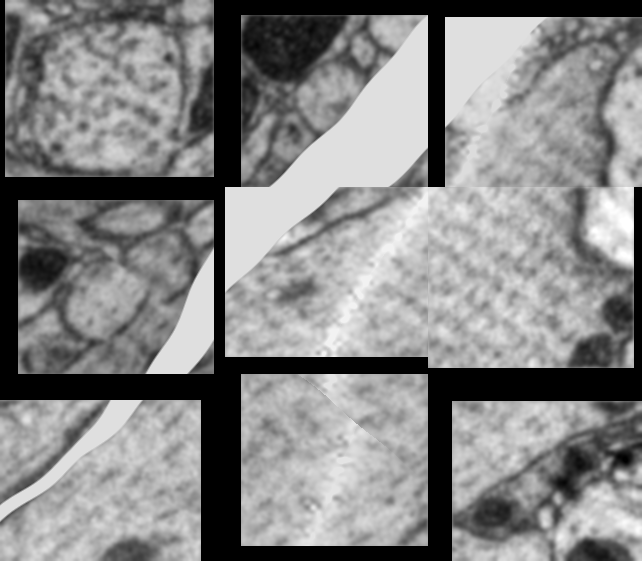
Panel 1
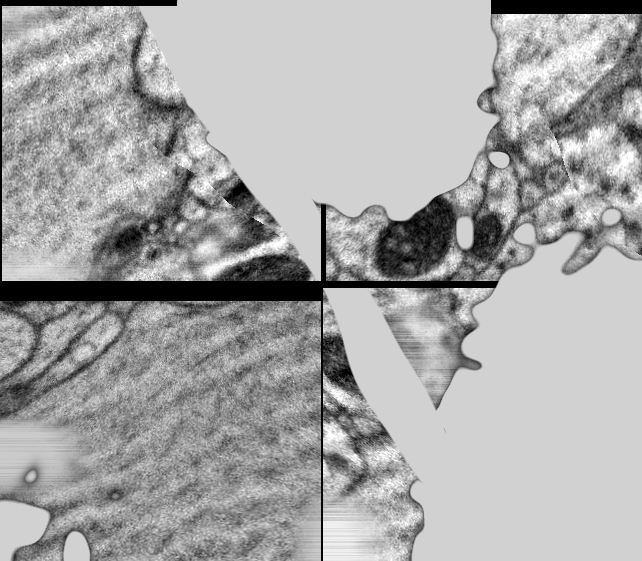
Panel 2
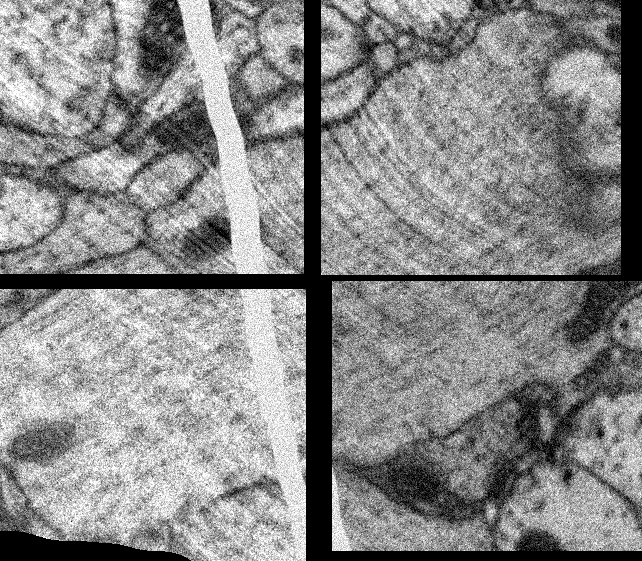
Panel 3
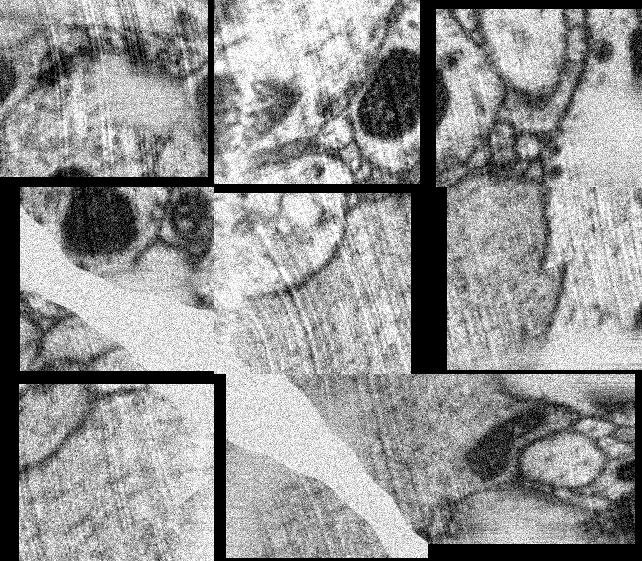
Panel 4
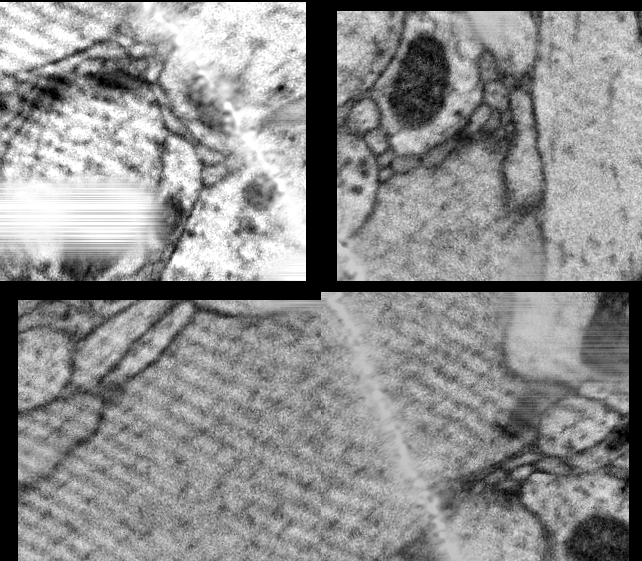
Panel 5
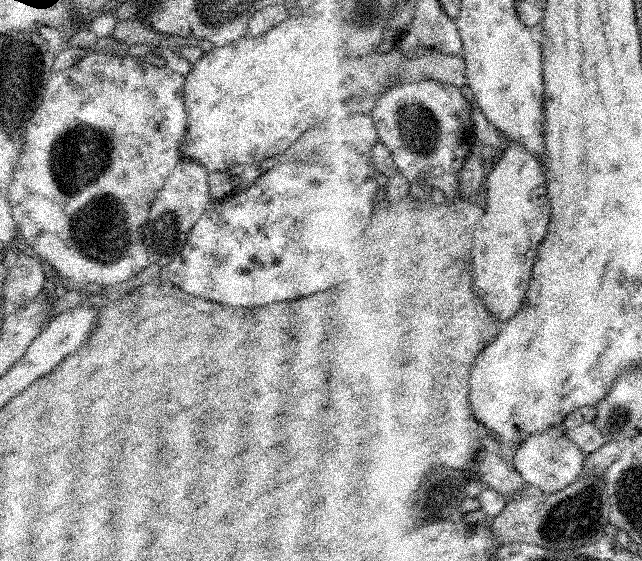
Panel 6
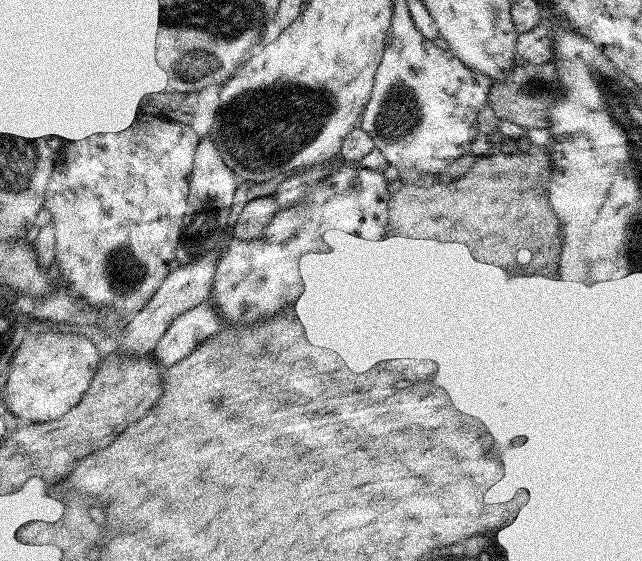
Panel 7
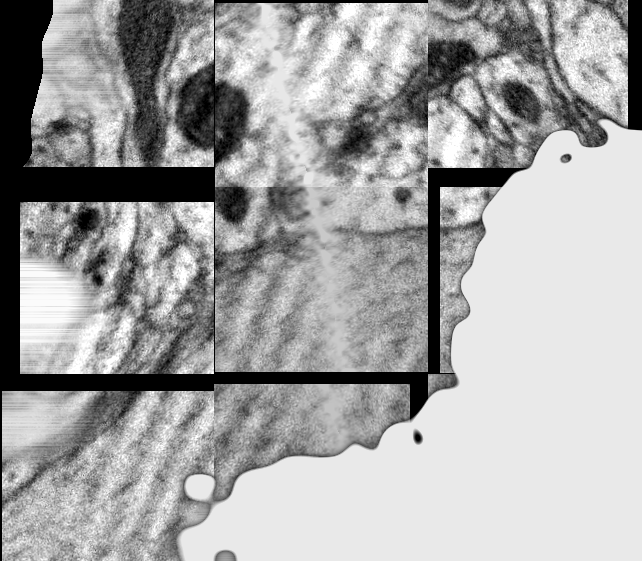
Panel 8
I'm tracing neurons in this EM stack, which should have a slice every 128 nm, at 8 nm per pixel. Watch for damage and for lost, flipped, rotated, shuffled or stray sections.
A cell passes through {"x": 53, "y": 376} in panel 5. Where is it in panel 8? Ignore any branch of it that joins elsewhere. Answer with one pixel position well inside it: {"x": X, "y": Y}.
{"x": 96, "y": 350}

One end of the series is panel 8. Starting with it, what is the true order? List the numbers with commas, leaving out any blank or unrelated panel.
8, 6, 2, 5, 4, 7, 1, 3

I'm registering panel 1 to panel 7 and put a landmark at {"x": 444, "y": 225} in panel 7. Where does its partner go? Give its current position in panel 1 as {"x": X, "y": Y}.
{"x": 489, "y": 173}

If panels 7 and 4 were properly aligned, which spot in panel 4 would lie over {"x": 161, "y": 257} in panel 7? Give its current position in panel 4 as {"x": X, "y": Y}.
{"x": 146, "y": 217}

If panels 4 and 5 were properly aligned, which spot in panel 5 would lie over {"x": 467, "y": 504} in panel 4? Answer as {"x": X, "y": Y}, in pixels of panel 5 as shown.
{"x": 492, "y": 474}

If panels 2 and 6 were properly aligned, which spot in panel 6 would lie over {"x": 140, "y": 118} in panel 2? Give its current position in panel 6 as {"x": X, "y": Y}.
{"x": 483, "y": 421}

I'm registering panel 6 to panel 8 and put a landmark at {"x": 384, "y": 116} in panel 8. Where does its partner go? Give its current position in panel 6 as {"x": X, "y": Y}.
{"x": 264, "y": 174}

